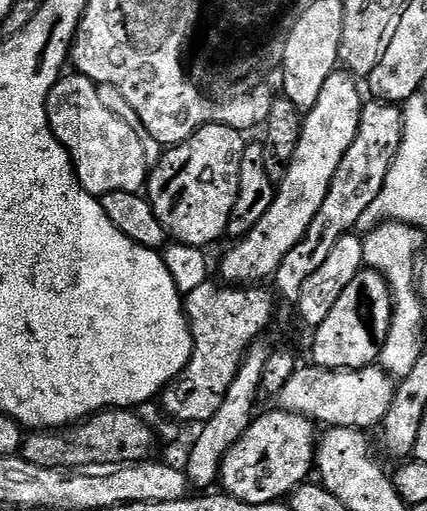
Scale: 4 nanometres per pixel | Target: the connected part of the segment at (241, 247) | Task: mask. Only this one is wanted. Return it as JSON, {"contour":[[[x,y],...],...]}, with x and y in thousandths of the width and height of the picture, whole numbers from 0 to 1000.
{"contour":[[[789,135],[745,188],[745,205],[728,209],[710,227],[703,274],[689,292],[674,337],[651,358],[642,401],[632,401],[623,425],[614,425],[614,432],[604,432],[581,460],[550,470],[515,515],[513,544],[527,556],[600,558],[618,550],[625,538],[628,544],[644,540],[651,519],[660,519],[660,503],[670,503],[670,495],[707,472],[717,448],[726,448],[726,432],[735,432],[745,409],[754,409],[773,354],[782,354],[782,339],[792,339],[792,323],[801,323],[801,307],[838,260],[848,192],[834,162],[841,162],[836,149]]]}

